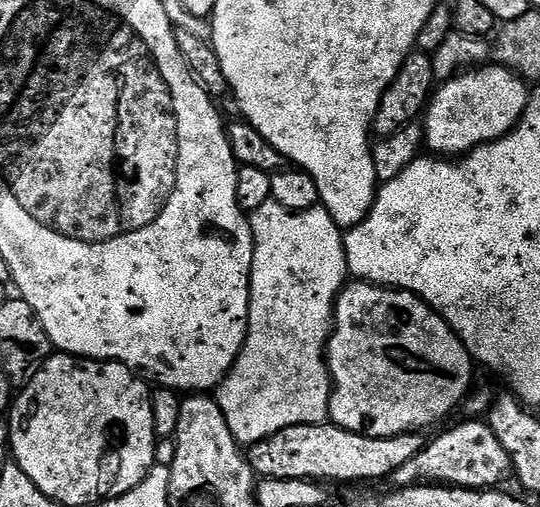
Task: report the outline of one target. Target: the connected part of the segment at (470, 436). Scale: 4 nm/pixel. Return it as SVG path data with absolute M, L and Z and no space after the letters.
M471 417L466 420L468 423L459 423L456 427L451 427L448 431L443 431L435 440L428 442L413 457L413 461L405 461L401 469L397 469L393 476L395 487L413 487L416 485L446 485L449 487L466 487L468 491L485 491L498 488L503 482L513 475L511 458L509 453L505 453L505 445L497 441L493 429L486 421L480 421L478 418Z

